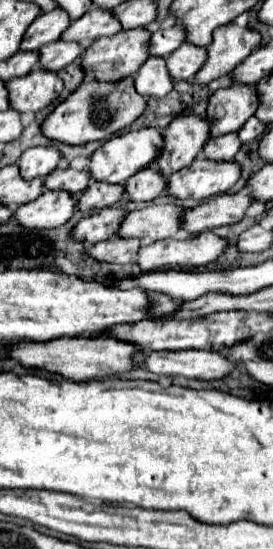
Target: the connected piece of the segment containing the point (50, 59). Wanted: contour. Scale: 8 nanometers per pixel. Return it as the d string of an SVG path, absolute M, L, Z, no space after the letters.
M54 41L38 49L40 61L38 65L46 71L60 71L68 63L72 63L84 49L78 43L68 43L68 41Z

